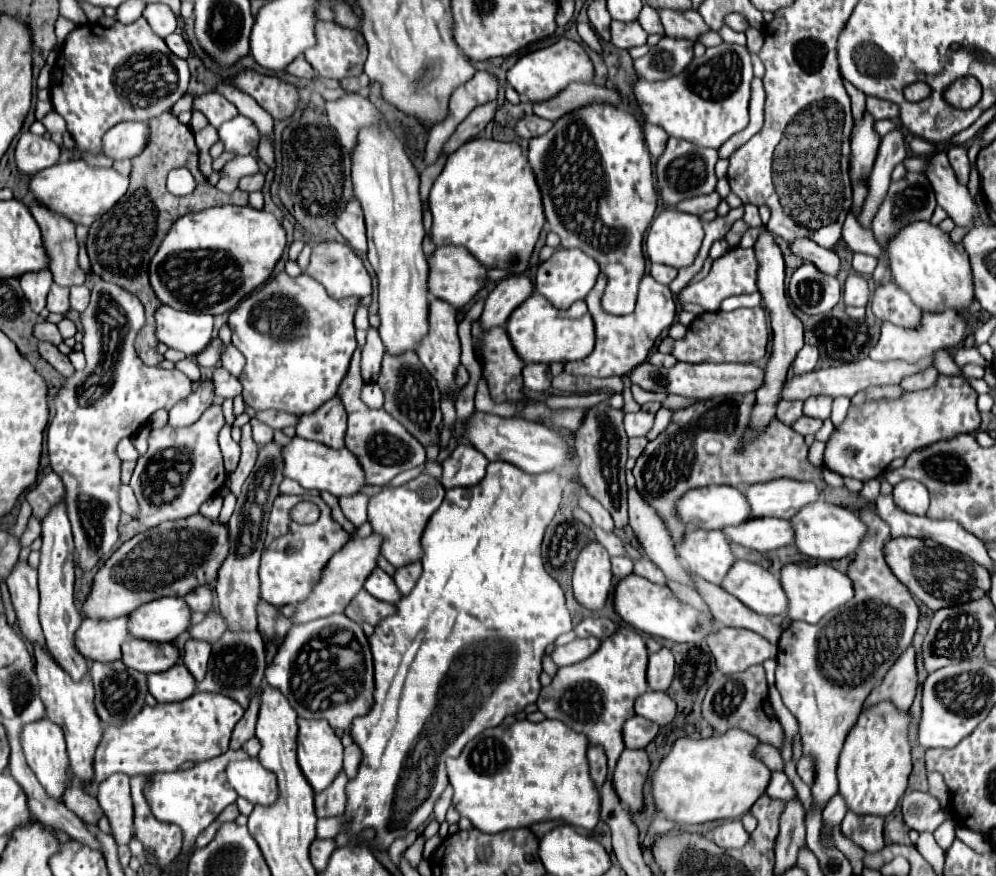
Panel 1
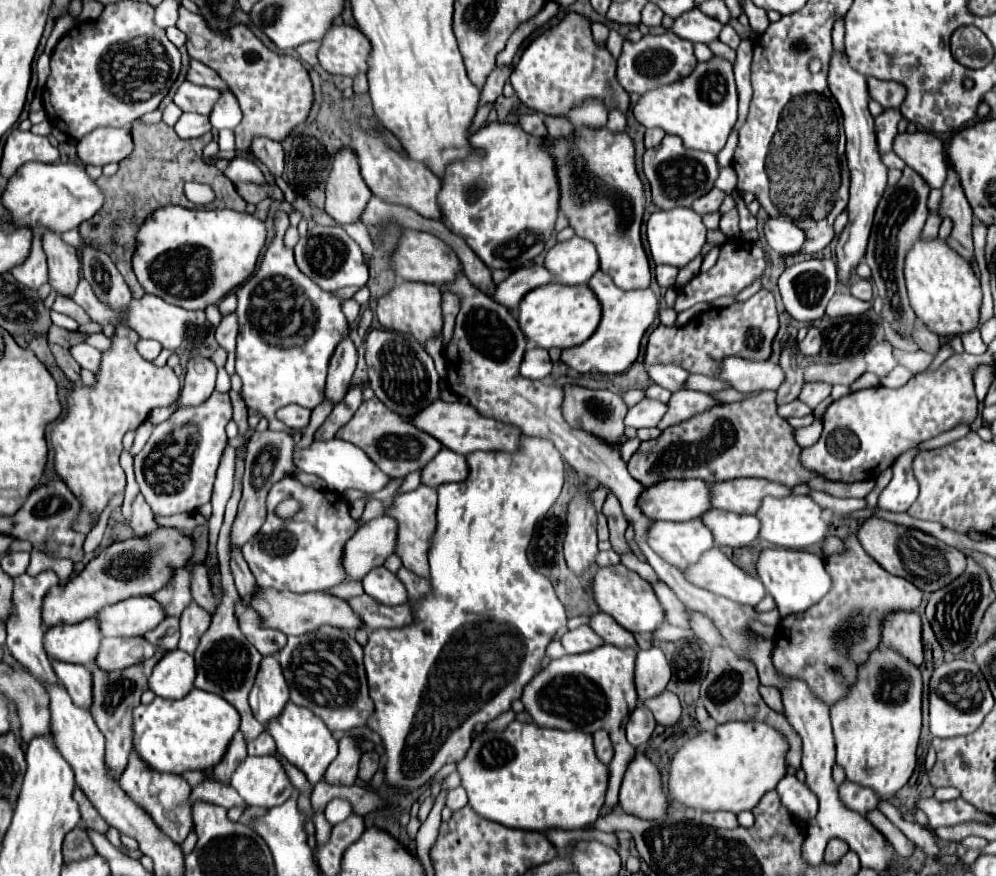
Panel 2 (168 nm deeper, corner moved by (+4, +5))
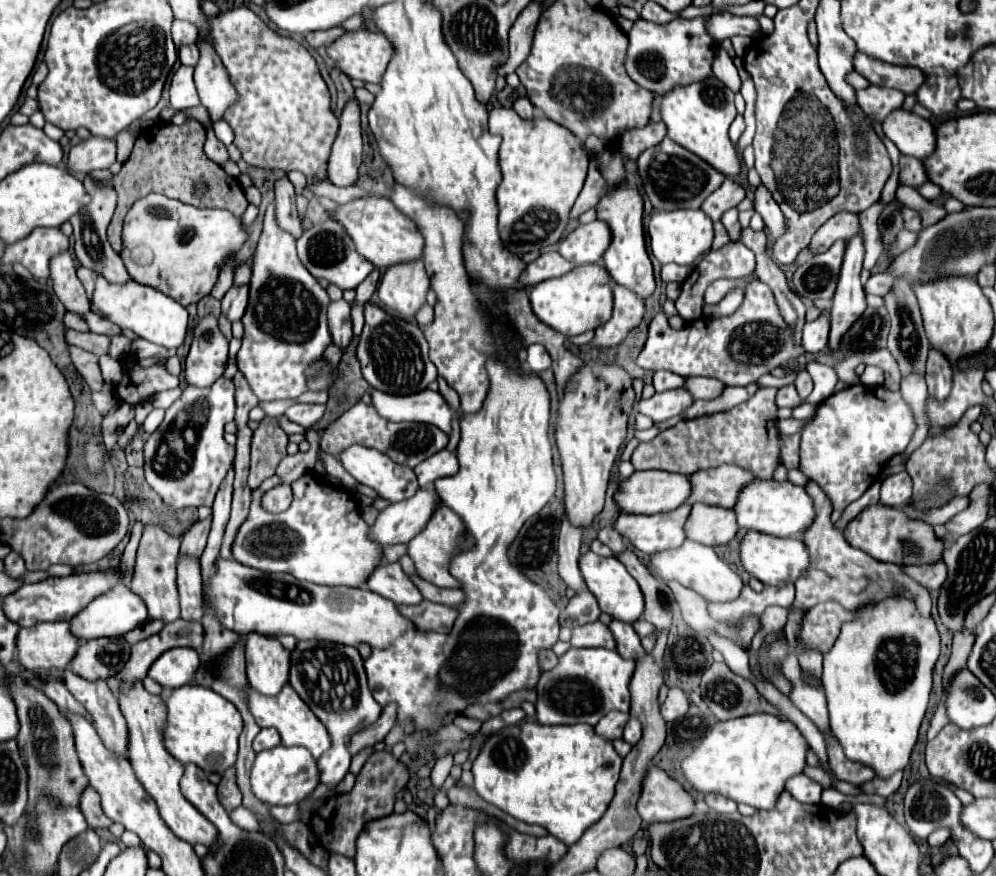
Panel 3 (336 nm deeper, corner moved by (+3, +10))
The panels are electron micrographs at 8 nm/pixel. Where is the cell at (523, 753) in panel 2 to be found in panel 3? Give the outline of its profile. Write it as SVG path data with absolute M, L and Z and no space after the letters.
M522 721L518 725L504 727L486 739L480 755L472 765L472 775L474 791L482 799L518 821L542 825L550 831L550 835L558 837L566 845L572 845L590 825L594 825L604 815L608 803L614 797L614 785L618 781L620 767L622 759L614 751L612 743L602 741L602 737L598 737L590 725L540 725L536 721Z

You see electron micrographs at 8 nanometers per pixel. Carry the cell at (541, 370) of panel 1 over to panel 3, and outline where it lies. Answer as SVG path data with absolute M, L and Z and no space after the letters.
M530 345L528 353L526 353L526 367L534 373L540 373L544 369L550 367L550 355L546 353L546 349L542 349L542 345Z

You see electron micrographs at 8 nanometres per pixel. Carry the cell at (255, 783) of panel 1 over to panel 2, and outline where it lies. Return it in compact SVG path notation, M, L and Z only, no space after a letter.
M247 756L235 770L231 786L249 806L273 808L289 800L293 784L275 756Z

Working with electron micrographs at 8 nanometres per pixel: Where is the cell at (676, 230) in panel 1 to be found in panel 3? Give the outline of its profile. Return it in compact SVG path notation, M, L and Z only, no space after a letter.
M676 209L676 211L656 211L650 219L648 235L650 235L650 249L662 265L666 263L692 265L700 253L710 251L714 231L710 217L706 217L702 209Z

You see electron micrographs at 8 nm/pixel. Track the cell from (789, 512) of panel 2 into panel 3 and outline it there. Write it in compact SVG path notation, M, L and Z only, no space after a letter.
M754 481L742 491L738 505L734 507L738 515L738 525L758 533L768 533L774 537L802 537L804 531L814 523L816 511L812 509L812 499L804 487L790 481Z

